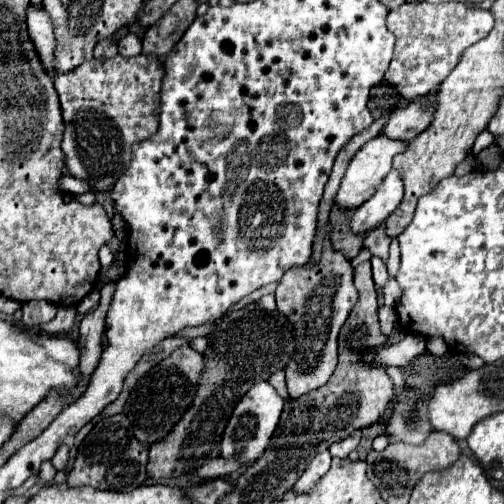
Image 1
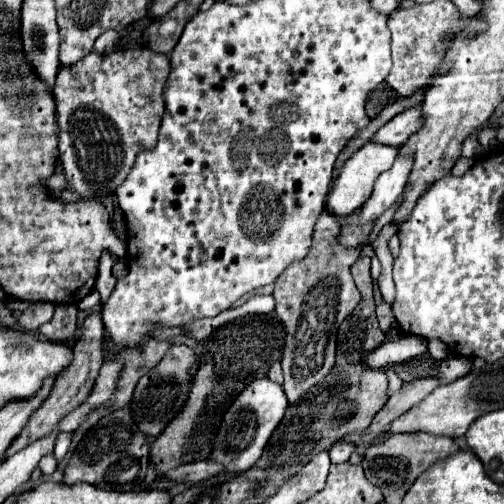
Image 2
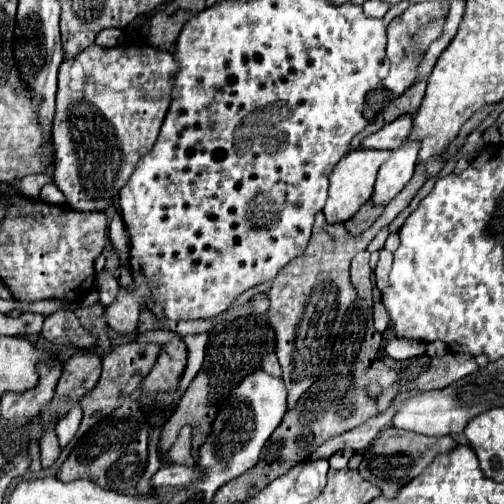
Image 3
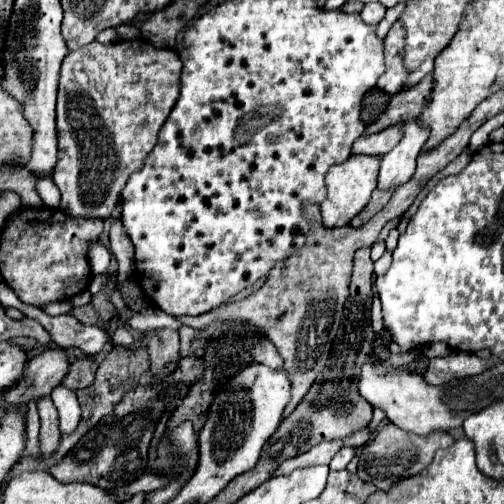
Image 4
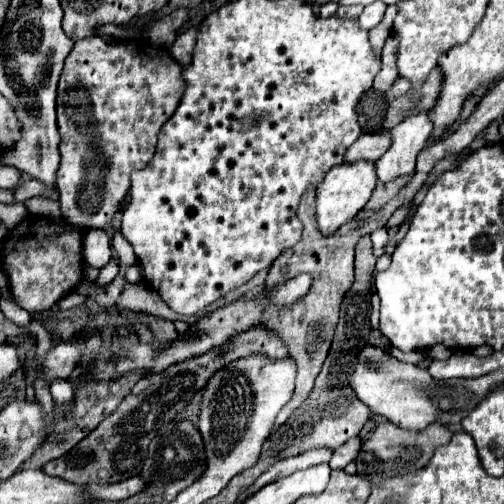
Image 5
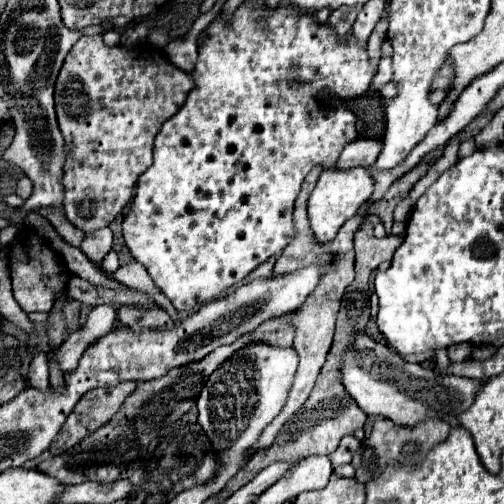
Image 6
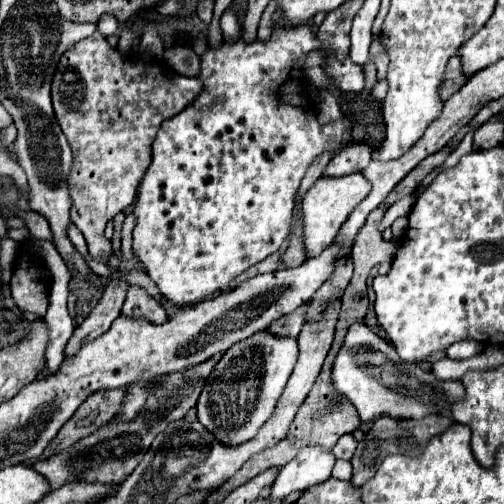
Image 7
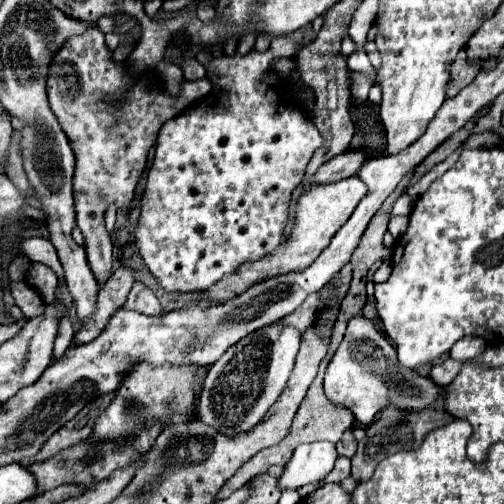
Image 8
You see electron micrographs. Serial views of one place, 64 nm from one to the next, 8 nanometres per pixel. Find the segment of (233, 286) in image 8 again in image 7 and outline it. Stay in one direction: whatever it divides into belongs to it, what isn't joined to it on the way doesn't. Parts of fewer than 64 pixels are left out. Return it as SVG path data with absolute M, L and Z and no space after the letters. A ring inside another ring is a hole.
M348 174L342 178L320 178L310 192L302 198L302 226L304 226L304 254L306 258L316 258L324 248L332 244L340 226L348 220L352 210L368 196L370 184L360 174Z

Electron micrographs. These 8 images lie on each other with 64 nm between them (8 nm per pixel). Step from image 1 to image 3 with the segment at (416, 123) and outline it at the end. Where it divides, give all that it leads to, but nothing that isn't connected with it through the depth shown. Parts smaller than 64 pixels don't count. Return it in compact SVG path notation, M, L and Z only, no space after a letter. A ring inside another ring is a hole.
M402 116L400 120L394 120L392 124L388 124L388 128L382 128L378 132L374 132L372 136L364 138L360 142L360 148L366 150L394 150L396 146L400 146L408 134L412 130L412 118L410 116Z

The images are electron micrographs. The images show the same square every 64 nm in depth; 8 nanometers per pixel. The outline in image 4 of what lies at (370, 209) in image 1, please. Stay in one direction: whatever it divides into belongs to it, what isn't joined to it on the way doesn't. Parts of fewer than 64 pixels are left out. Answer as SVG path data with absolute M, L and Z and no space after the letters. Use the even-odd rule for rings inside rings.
M410 120L402 124L400 142L380 160L378 188L382 190L398 188L412 178L416 168L416 156L420 154L428 136L430 136L430 130L422 126L418 120Z

